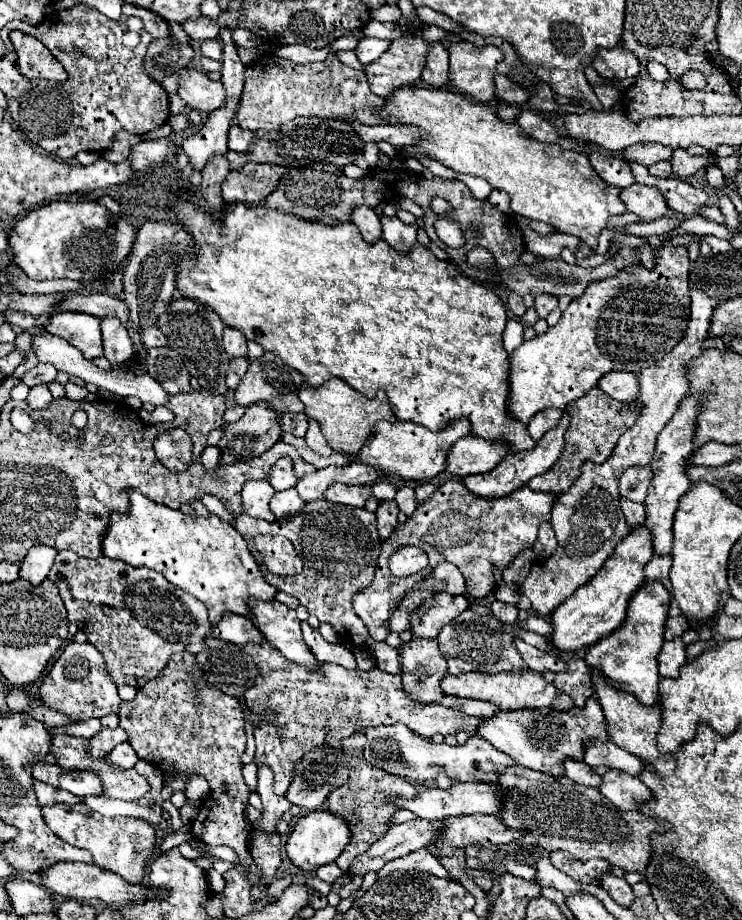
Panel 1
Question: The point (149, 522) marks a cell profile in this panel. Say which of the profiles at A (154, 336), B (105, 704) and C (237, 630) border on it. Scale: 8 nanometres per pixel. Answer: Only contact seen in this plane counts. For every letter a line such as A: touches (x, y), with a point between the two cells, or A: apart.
A: apart
B: apart
C: touches (231, 612)

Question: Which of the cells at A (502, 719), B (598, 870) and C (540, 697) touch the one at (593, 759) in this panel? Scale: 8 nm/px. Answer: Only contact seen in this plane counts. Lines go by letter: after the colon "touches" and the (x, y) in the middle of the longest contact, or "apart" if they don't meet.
A: touches (592, 741)
B: apart
C: apart

